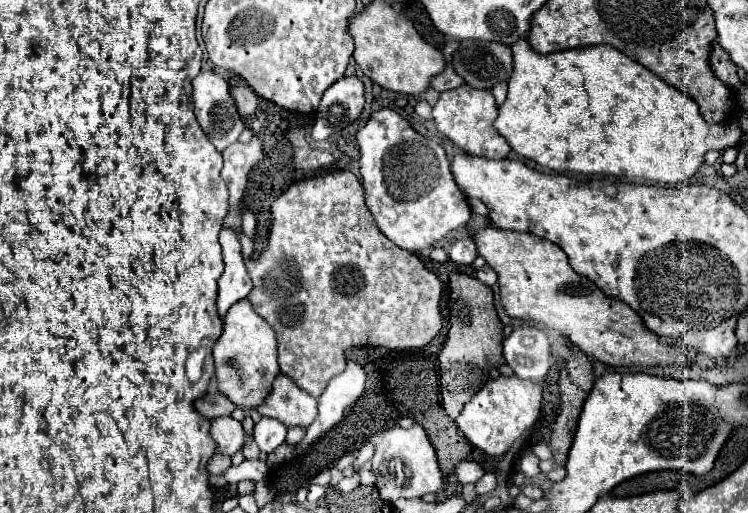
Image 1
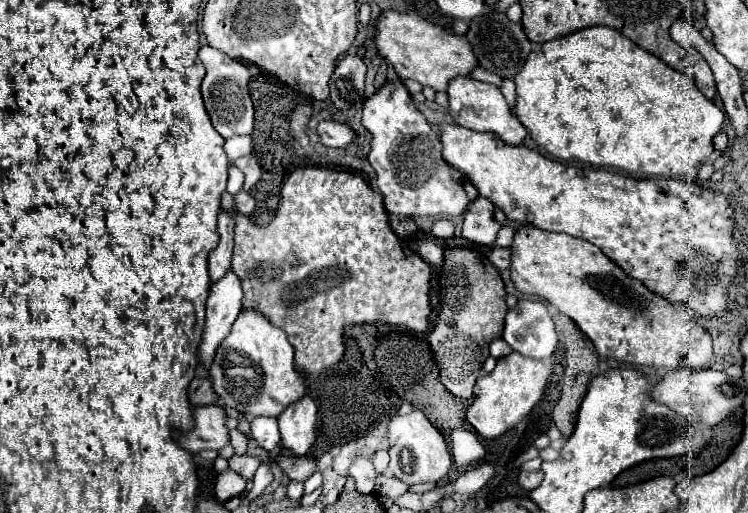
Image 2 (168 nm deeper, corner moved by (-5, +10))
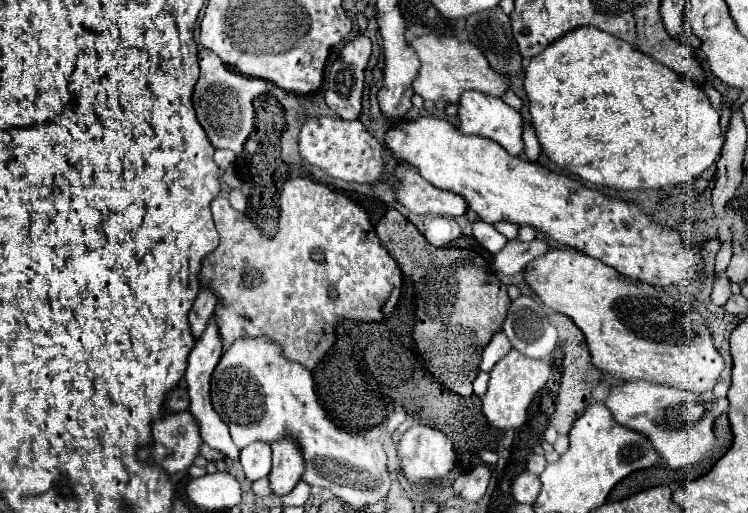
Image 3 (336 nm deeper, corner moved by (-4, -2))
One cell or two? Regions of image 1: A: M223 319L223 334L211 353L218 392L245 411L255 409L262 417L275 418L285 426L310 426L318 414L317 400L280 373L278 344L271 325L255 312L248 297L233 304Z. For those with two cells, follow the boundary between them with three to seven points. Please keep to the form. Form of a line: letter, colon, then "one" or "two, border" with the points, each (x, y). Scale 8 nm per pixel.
A: two, border (280, 373), (271, 382), (264, 400), (253, 408)

